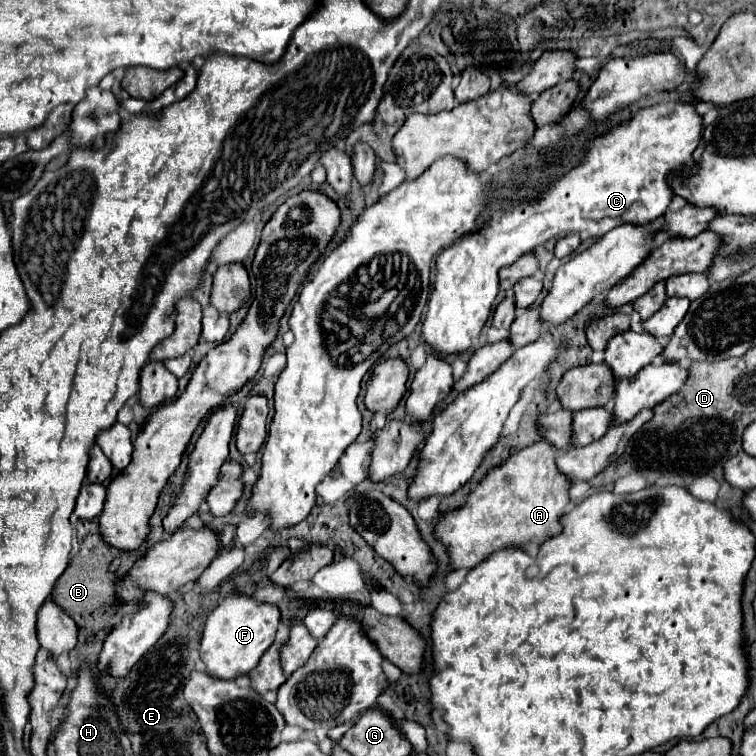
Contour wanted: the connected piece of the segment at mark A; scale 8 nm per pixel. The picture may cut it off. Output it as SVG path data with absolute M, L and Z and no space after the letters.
M541 439L539 443L533 443L531 447L521 449L519 453L511 455L501 467L489 471L489 475L473 489L473 493L469 495L467 503L461 509L445 513L437 525L437 539L441 539L445 543L445 547L449 549L451 565L465 567L465 569L479 565L493 551L499 551L509 545L517 545L517 547L525 549L529 555L535 555L535 553L539 553L539 545L547 537L561 533L561 527L563 527L561 517L571 503L569 487L571 487L569 477L565 477L557 469L555 447L547 439Z

